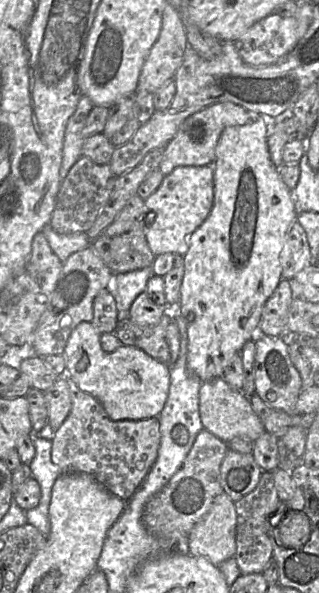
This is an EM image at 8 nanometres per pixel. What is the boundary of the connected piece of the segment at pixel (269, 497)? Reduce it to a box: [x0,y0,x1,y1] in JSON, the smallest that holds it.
[235,471,280,574]

